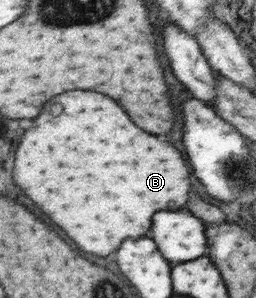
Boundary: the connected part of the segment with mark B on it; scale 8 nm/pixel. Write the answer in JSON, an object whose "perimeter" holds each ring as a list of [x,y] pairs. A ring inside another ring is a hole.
{"perimeter":[[[73,90],[73,92],[65,92],[61,96],[57,96],[57,102],[61,104],[55,104],[51,108],[47,108],[41,118],[37,120],[37,128],[29,130],[23,138],[23,144],[19,148],[19,154],[17,154],[17,182],[29,192],[31,198],[35,198],[35,202],[57,222],[61,224],[69,234],[71,238],[87,252],[97,252],[101,256],[109,256],[113,252],[117,252],[127,238],[141,238],[145,236],[147,232],[151,232],[153,228],[153,218],[157,212],[161,210],[177,210],[177,208],[183,208],[189,200],[191,200],[191,190],[193,190],[193,180],[191,180],[191,170],[189,170],[189,164],[185,160],[185,156],[181,154],[179,148],[175,148],[171,142],[163,142],[159,136],[143,130],[141,126],[137,126],[131,116],[127,114],[127,110],[111,96],[107,94],[101,94],[101,92],[89,92],[89,90]]]}

